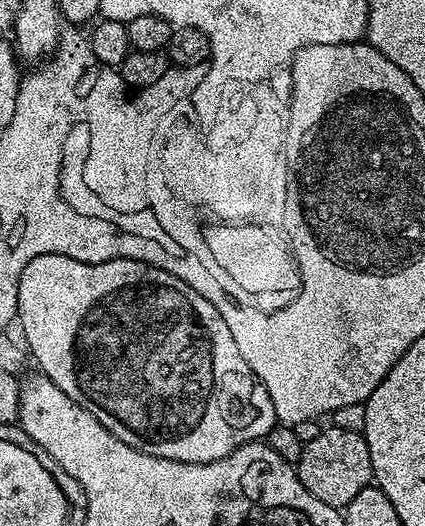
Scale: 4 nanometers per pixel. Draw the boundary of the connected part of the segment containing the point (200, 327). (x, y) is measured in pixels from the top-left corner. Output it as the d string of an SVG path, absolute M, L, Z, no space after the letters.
M40 255L30 261L30 268L22 272L22 282L18 284L18 296L20 298L20 325L22 321L22 333L26 336L25 348L39 370L68 395L84 411L96 415L100 423L116 439L128 443L128 447L136 447L148 455L156 455L160 459L176 459L180 463L212 463L216 459L224 459L224 455L232 455L242 445L248 445L252 441L262 441L272 432L276 424L272 399L268 391L262 386L262 382L244 363L244 355L240 355L240 347L236 347L236 339L232 339L232 331L228 331L228 323L188 283L176 279L176 275L168 275L168 271L157 269L151 265L145 265L143 261L129 261L128 259L116 259L99 265L80 263L75 257L64 255Z

